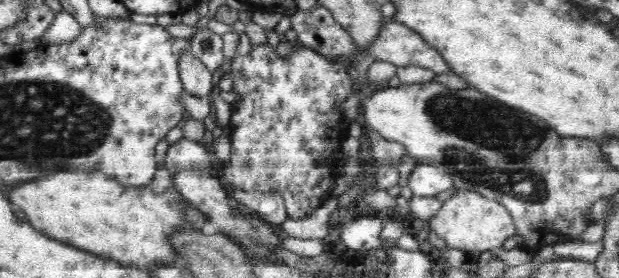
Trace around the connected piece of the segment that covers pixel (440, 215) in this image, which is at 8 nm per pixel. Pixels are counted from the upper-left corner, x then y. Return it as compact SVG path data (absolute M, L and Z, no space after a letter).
M456 190L429 220L431 231L450 248L469 252L486 252L499 249L503 241L516 235L514 216L503 204L486 199L478 192Z

